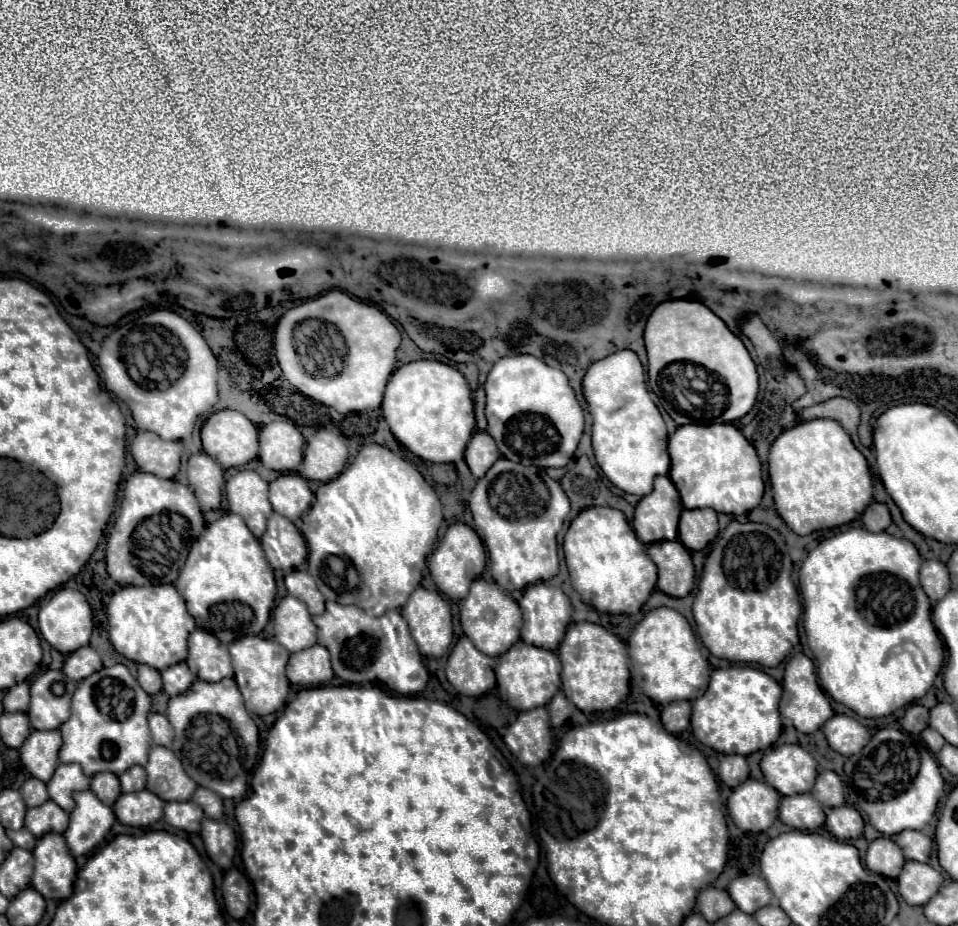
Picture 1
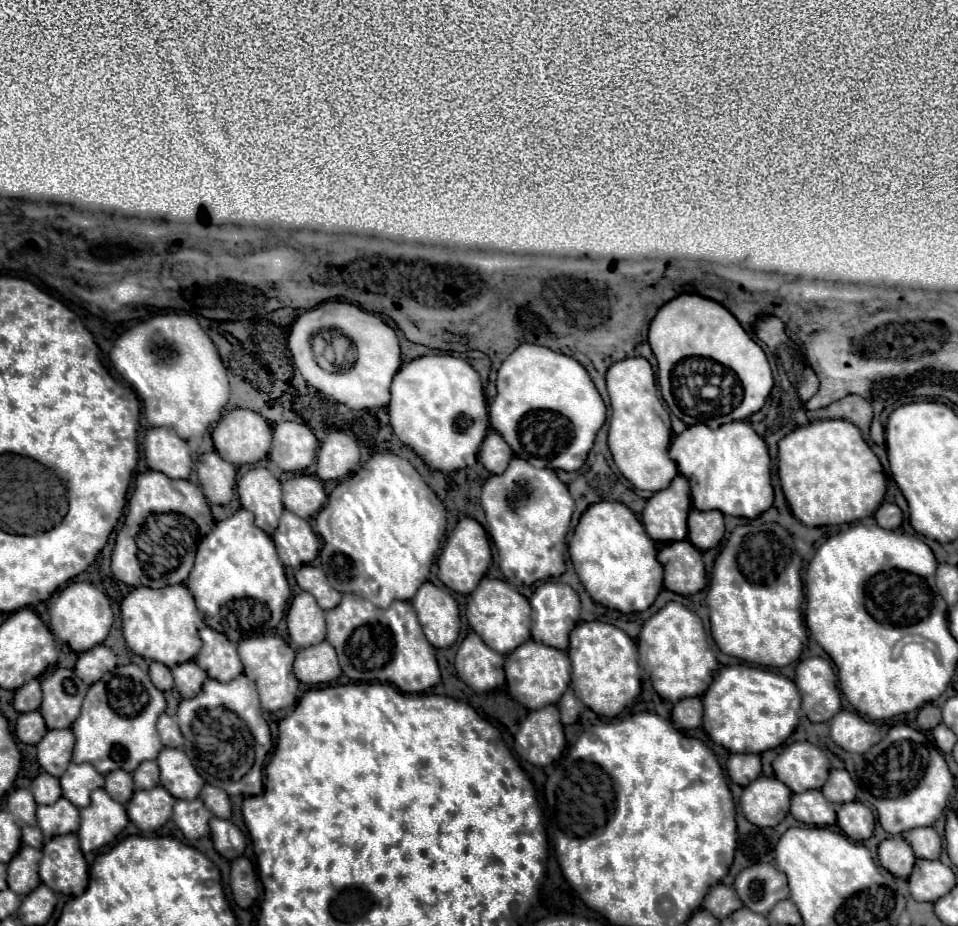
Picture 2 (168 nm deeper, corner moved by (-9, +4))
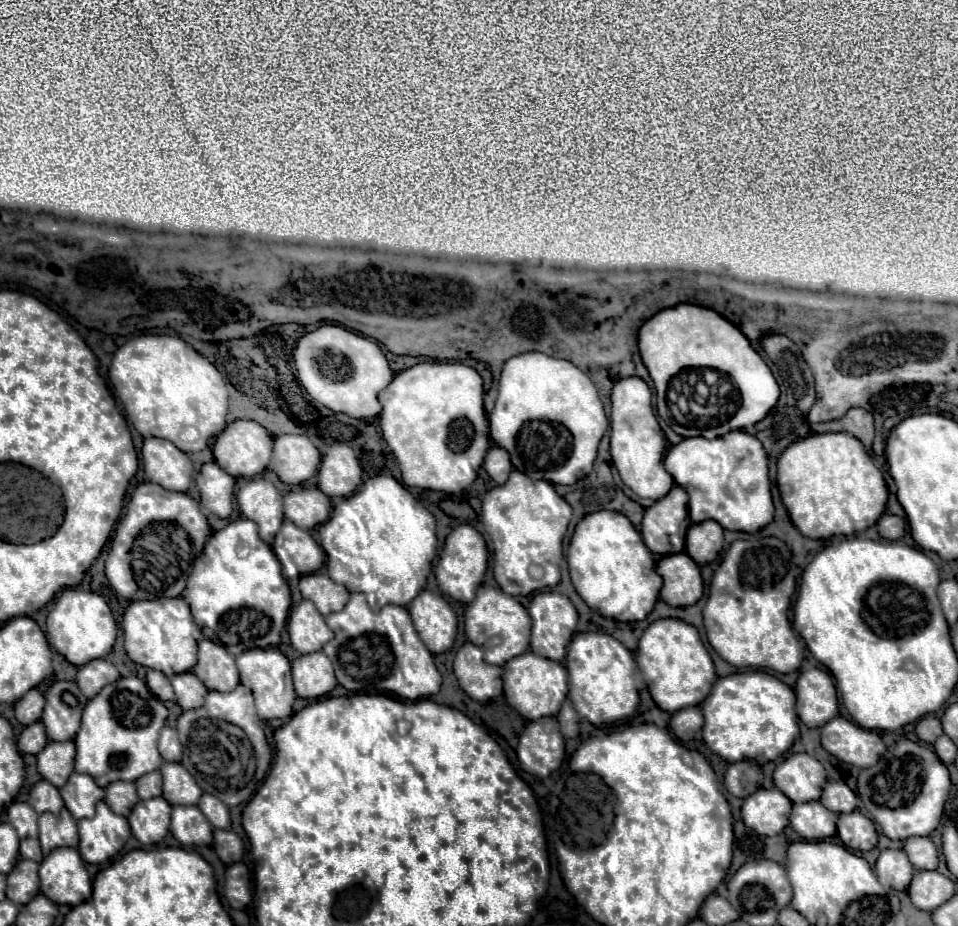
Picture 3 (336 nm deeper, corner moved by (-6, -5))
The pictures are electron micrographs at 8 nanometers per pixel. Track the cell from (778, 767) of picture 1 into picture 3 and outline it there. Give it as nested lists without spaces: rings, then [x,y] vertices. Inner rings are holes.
[[[791,754],[773,774],[775,786],[795,804],[819,800],[827,782],[825,768],[809,754]]]

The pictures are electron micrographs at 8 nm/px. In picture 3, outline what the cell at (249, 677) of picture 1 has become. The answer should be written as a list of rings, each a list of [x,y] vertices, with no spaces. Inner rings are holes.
[[[275,648],[247,650],[245,654],[237,656],[237,668],[239,668],[241,684],[251,688],[255,696],[255,708],[261,720],[287,718],[293,712],[293,702],[297,696],[295,696],[293,682],[291,682],[291,664],[279,650]]]

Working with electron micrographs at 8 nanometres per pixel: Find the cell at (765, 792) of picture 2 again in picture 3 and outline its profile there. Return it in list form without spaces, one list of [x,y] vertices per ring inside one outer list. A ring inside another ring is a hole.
[[[759,788],[749,798],[743,800],[741,816],[747,828],[763,836],[777,836],[789,824],[793,802],[781,794],[781,790]]]

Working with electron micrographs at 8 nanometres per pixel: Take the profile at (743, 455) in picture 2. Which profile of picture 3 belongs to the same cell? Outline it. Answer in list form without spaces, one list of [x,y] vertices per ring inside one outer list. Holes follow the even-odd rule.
[[[733,430],[713,440],[684,438],[667,452],[665,470],[689,494],[689,516],[695,524],[715,520],[725,530],[757,532],[775,516],[765,448],[745,430]]]

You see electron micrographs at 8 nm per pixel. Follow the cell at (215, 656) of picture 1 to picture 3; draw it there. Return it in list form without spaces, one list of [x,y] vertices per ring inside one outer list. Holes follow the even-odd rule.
[[[201,638],[197,658],[199,660],[193,668],[193,674],[197,674],[197,678],[201,678],[209,690],[231,692],[239,684],[235,658],[221,644]]]

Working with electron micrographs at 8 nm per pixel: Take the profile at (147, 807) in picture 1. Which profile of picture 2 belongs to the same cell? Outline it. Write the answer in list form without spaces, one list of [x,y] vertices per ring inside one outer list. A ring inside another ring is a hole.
[[[158,785],[148,791],[134,791],[126,811],[130,821],[140,831],[156,831],[170,819],[174,801],[176,799],[162,785]]]

